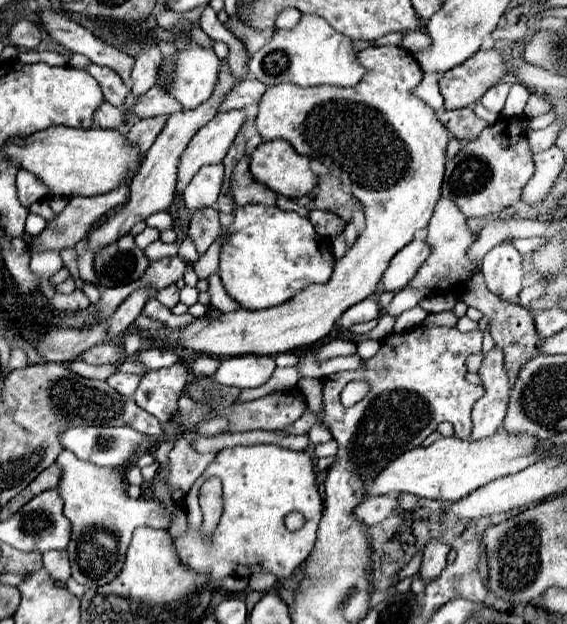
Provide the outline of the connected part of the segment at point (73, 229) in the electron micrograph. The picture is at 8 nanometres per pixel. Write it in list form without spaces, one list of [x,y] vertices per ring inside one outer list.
[[[121,183],[121,187],[109,191],[109,193],[101,193],[101,195],[93,195],[93,197],[73,197],[69,199],[67,207],[51,221],[47,223],[45,231],[33,239],[33,249],[65,249],[65,247],[75,247],[75,243],[79,243],[93,227],[93,223],[97,223],[107,211],[115,209],[117,205],[127,203],[129,199],[129,183]]]

